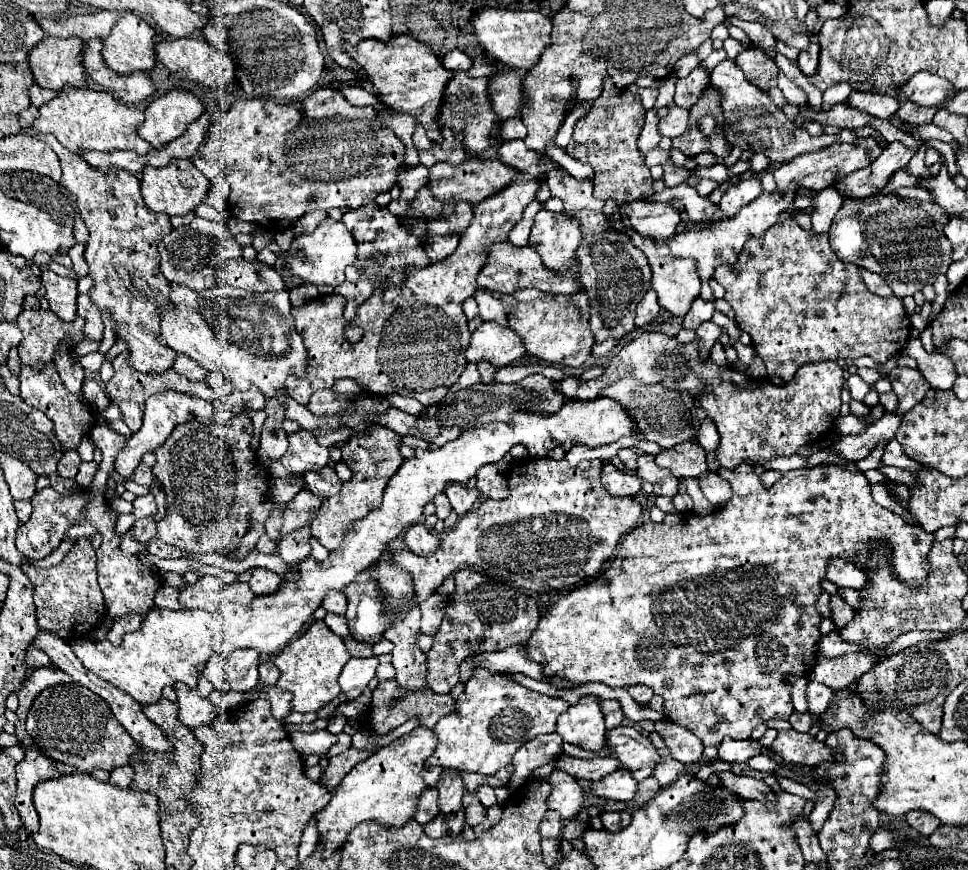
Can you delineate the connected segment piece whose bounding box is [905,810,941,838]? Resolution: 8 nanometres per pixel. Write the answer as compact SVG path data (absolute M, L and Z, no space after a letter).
M913 810L913 812L909 812L907 816L905 816L905 820L909 822L909 826L911 828L915 828L921 836L925 836L925 838L929 838L931 834L933 834L933 830L941 824L933 814L929 814L929 812L921 812L921 810Z

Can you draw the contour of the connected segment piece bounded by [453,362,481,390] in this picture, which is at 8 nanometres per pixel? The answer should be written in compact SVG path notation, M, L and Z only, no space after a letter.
M469 362L467 364L467 368L465 368L465 372L461 374L461 378L459 378L459 382L453 386L453 390L461 390L461 388L469 388L469 386L473 386L475 382L479 382L481 380L481 376L479 376L479 370L477 370L477 364L473 364L473 362Z

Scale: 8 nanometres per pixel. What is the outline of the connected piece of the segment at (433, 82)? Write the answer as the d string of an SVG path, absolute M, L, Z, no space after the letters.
M407 34L393 36L391 42L363 40L357 46L355 60L365 72L367 80L379 92L377 98L383 104L387 104L395 112L411 114L415 122L427 130L431 142L437 144L443 142L441 126L437 124L437 108L441 108L441 100L445 96L445 84L449 82L449 76L453 76L453 72L441 64L441 60L429 46L425 46L415 38L409 38Z

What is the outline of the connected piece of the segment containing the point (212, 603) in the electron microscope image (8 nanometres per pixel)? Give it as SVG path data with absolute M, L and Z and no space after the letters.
M206 575L197 584L189 584L179 592L179 604L183 610L216 612L227 603L250 604L254 597L247 582L225 584L217 576Z

